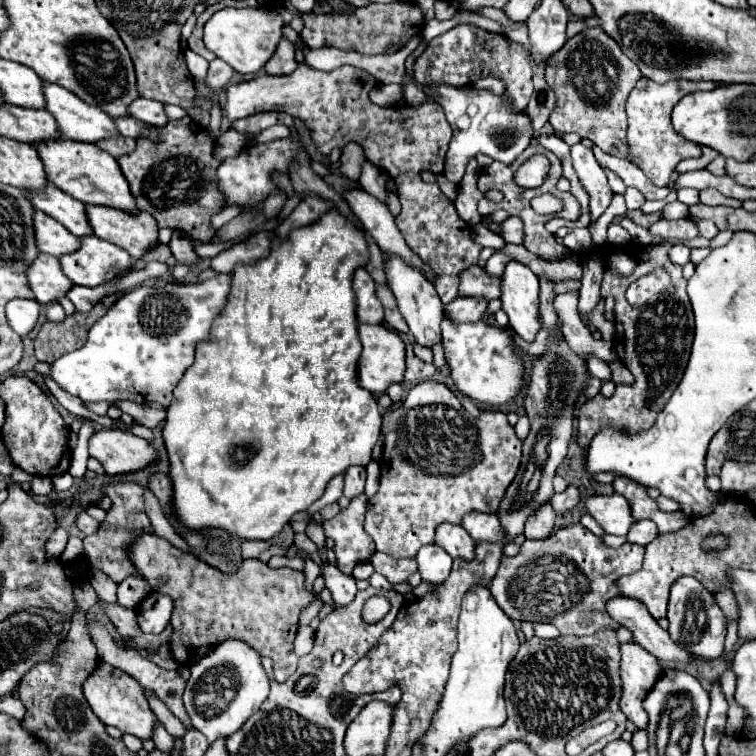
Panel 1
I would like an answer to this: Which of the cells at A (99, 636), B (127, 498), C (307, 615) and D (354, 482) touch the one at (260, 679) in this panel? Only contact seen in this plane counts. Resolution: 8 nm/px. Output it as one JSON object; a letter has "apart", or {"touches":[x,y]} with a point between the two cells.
{"A":{"touches":[185,706]},"B":"apart","C":"apart","D":"apart"}

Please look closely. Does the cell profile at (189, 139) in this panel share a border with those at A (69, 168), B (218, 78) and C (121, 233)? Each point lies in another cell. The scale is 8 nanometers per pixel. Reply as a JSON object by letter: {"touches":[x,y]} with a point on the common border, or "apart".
{"A":{"touches":[127,183]},"B":"apart","C":{"touches":[151,215]}}

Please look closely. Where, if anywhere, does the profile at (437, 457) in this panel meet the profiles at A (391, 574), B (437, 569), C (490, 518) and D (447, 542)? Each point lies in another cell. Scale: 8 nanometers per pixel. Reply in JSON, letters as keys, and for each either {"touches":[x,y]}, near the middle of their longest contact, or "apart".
{"A":{"touches":[394,557]},"B":{"touches":[421,547]},"C":{"touches":[478,510]},"D":{"touches":[441,523]}}

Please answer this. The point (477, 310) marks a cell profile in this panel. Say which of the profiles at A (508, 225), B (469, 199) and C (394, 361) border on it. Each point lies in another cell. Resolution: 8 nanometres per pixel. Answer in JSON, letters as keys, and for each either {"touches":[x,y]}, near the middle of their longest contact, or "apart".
{"A":"apart","B":"apart","C":"apart"}

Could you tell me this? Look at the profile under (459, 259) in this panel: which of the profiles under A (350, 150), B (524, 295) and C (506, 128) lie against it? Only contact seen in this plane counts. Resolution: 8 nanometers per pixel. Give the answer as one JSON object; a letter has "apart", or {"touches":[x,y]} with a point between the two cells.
{"A":{"touches":[359,145]},"B":"apart","C":{"touches":[451,129]}}

